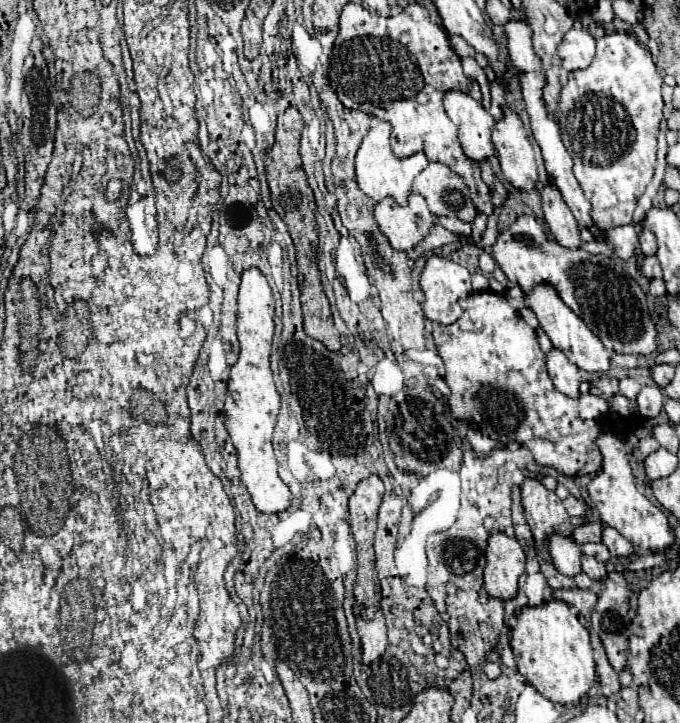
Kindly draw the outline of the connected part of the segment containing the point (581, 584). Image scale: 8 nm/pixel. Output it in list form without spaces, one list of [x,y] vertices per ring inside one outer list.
[[[525,479],[525,483],[521,485],[521,503],[523,503],[523,509],[525,509],[525,519],[527,519],[527,525],[531,527],[531,533],[533,533],[533,539],[535,539],[535,551],[537,551],[537,559],[539,559],[539,565],[541,565],[541,573],[545,575],[549,587],[553,589],[589,589],[593,585],[593,581],[581,573],[577,577],[565,577],[561,573],[555,571],[555,567],[551,565],[551,557],[549,557],[549,549],[547,549],[547,541],[549,541],[549,535],[551,533],[559,533],[559,535],[571,535],[571,531],[579,525],[585,523],[585,519],[581,517],[569,517],[565,507],[563,507],[563,501],[553,493],[553,491],[547,491],[537,479]]]

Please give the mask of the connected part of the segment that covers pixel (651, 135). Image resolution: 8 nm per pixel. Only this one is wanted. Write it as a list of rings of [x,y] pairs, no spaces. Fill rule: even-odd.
[[[609,33],[597,39],[595,61],[585,71],[571,71],[567,85],[561,89],[557,109],[561,139],[575,161],[573,173],[585,197],[591,201],[591,219],[601,231],[633,223],[637,199],[653,179],[657,163],[657,135],[663,121],[661,83],[663,79],[657,73],[649,49],[641,47],[629,33]]]

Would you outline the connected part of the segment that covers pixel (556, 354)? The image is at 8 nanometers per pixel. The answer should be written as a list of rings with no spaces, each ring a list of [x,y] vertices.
[[[553,349],[549,355],[547,355],[547,371],[549,371],[549,377],[553,381],[553,385],[567,397],[571,399],[577,399],[579,397],[579,385],[583,381],[581,377],[581,371],[577,365],[573,365],[565,355],[563,351],[559,349]]]

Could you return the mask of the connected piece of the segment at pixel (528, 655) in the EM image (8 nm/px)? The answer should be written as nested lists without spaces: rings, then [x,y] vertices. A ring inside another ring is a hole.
[[[547,601],[539,607],[523,607],[511,631],[511,649],[517,671],[543,697],[559,705],[577,705],[595,681],[593,649],[589,631],[571,613],[565,601]]]

